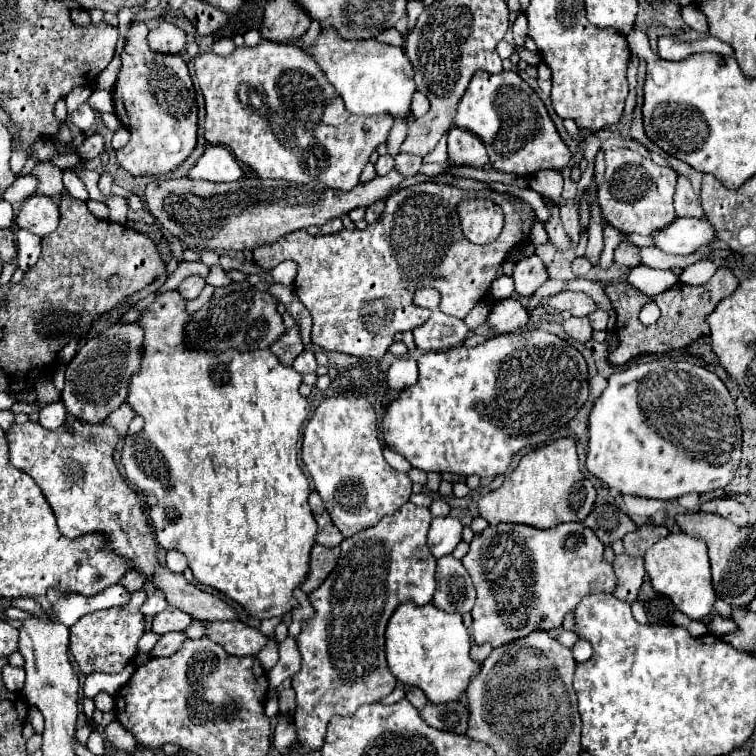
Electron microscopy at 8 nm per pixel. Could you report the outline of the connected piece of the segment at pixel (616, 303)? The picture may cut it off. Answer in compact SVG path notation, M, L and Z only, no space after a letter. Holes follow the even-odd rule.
M719 267L715 271L715 275L701 287L679 283L677 287L653 297L661 309L661 319L655 325L643 325L639 321L639 311L649 301L649 297L643 295L633 285L629 285L627 281L607 285L605 295L609 297L611 305L617 309L617 337L619 337L619 347L613 353L609 353L609 361L613 365L625 365L629 359L633 359L637 355L665 353L665 349L671 349L671 347L681 349L681 347L687 347L693 341L697 341L701 335L709 335L709 325L705 321L707 315L717 307L717 303L721 299L731 295L737 287L739 287L737 277L725 267ZM701 293L709 293L709 301L703 301Z

